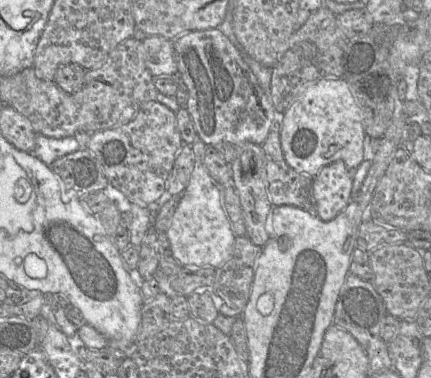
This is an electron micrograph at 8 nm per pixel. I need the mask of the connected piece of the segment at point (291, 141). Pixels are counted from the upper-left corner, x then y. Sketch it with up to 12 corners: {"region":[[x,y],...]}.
{"region":[[328,75],[286,111],[287,164],[315,177],[364,159],[363,113]]}

